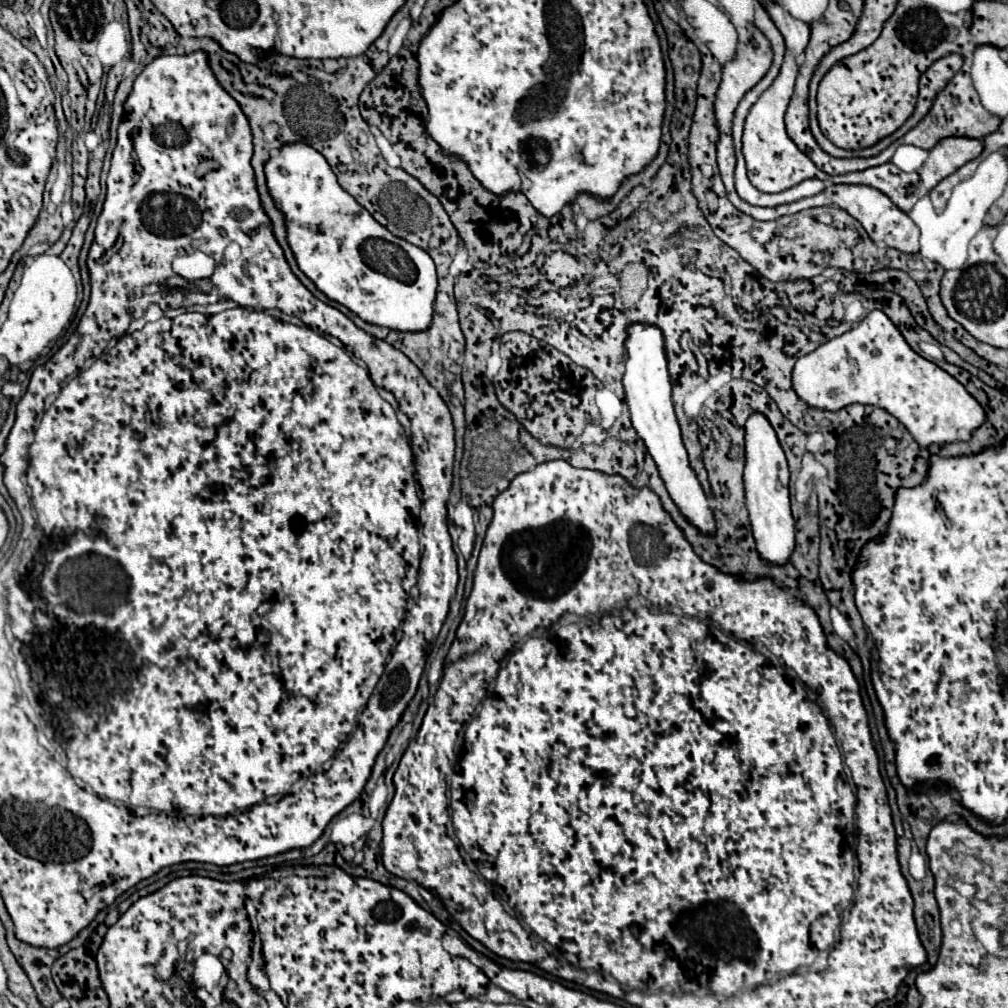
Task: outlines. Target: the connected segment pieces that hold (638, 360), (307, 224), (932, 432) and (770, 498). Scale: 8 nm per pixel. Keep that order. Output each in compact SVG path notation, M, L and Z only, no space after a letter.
M631 322L625 328L625 372L623 372L623 388L625 388L625 400L629 404L631 422L637 434L643 438L649 454L653 456L661 478L683 512L703 534L715 534L715 518L709 508L709 500L693 472L687 460L687 450L683 446L681 430L675 418L673 402L671 402L671 376L667 370L667 354L665 354L665 342L663 332L655 324L645 322Z
M287 144L287 148L281 148L277 158L271 158L265 164L265 176L271 196L275 196L275 200L279 200L279 208L283 208L287 220L287 242L299 268L327 298L347 306L361 320L391 330L421 332L431 326L437 294L435 262L419 246L393 236L351 194L347 194L319 152L307 148L307 144Z
M881 310L869 312L849 332L801 356L793 368L791 382L795 394L811 408L831 412L849 404L883 408L909 430L921 450L927 450L931 444L967 442L987 420L983 406L965 386L911 350L899 328Z
M755 412L745 422L745 500L749 510L749 520L759 554L773 564L783 564L793 552L795 544L795 520L791 516L789 502L789 468L785 452L777 440L777 434L769 420Z

